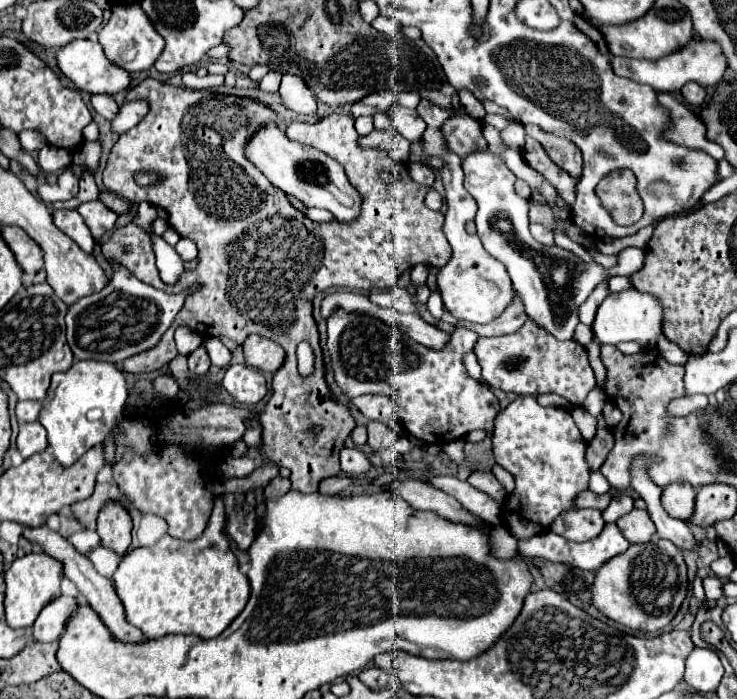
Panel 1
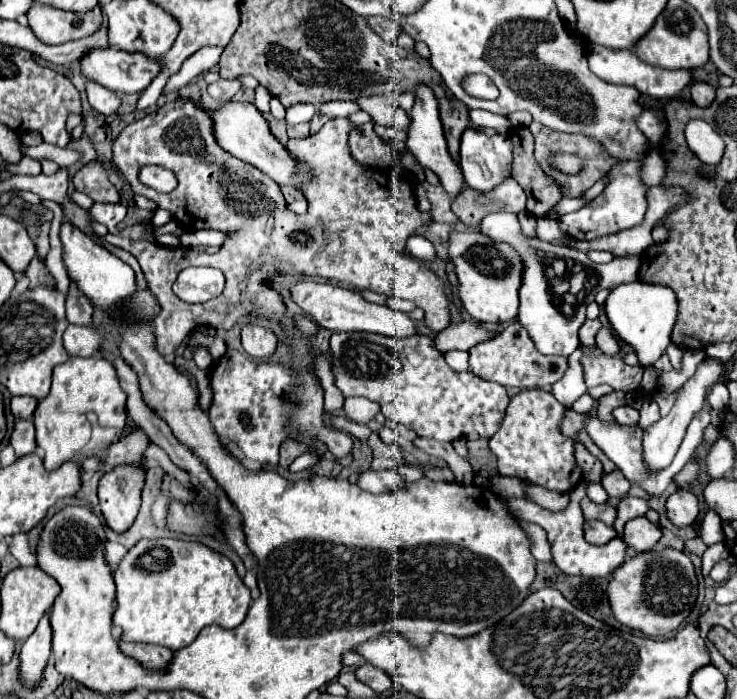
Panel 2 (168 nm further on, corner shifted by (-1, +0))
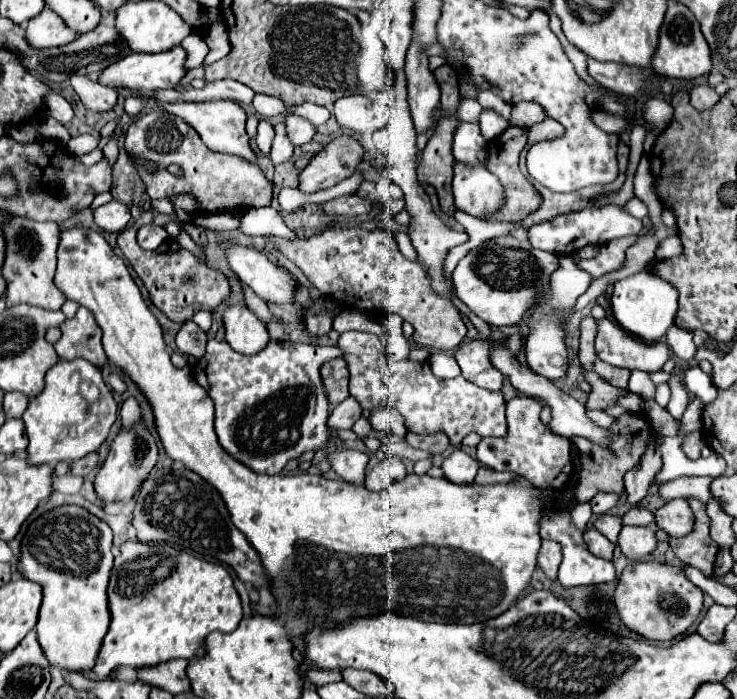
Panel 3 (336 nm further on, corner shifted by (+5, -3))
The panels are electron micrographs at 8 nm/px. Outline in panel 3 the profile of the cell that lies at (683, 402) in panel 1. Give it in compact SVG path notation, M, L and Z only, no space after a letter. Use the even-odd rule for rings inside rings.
M628 393L628 397L620 397L618 399L618 405L622 405L624 409L628 409L632 413L642 411L642 399L638 395L634 395L634 393Z

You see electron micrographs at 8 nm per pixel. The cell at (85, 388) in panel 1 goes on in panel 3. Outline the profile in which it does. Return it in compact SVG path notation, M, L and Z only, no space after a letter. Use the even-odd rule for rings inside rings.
M80 357L72 361L58 361L46 373L44 391L28 403L28 409L22 415L28 437L28 463L58 463L60 457L74 461L96 451L116 421L116 409L118 405L112 397L112 389L104 383L98 367ZM62 439L66 439L66 443L62 451L56 451L54 445Z

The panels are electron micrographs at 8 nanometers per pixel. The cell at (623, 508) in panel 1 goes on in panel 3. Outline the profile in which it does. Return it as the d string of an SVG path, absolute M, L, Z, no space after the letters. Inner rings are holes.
M632 507L624 517L622 517L622 523L624 525L642 525L642 527L648 527L652 525L654 521L654 513L644 509L644 507Z

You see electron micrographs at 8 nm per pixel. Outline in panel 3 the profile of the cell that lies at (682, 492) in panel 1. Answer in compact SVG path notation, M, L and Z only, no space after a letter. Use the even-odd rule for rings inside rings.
M674 499L662 505L656 515L656 525L668 533L668 537L686 537L694 529L694 513L686 499Z

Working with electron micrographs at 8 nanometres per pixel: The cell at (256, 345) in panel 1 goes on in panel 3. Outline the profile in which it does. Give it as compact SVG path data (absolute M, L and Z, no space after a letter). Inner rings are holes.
M242 305L226 307L222 321L226 331L226 341L238 353L254 355L262 351L266 341L270 339L266 325L248 307Z

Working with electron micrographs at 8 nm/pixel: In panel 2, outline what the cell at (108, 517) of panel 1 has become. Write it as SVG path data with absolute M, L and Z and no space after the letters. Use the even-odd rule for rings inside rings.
M118 466L106 472L98 484L98 498L104 522L110 530L126 532L140 508L140 490L144 486L144 470L138 466Z

